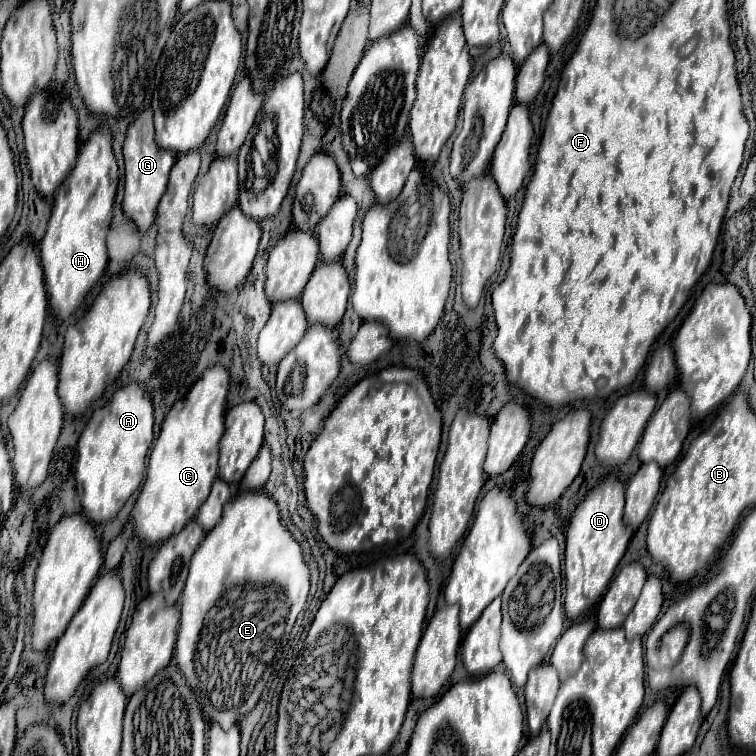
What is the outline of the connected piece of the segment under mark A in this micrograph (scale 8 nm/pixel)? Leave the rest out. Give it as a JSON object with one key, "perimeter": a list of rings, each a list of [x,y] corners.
{"perimeter":[[[128,382],[118,388],[110,402],[100,410],[94,410],[80,440],[78,440],[78,462],[76,462],[76,492],[84,516],[94,524],[112,520],[126,500],[144,482],[146,454],[154,440],[154,414],[152,402],[138,382]]]}

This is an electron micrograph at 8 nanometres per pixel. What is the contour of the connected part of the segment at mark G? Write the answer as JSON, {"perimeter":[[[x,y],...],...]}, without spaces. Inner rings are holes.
{"perimeter":[[[144,110],[126,132],[124,140],[124,164],[126,164],[126,176],[124,176],[124,214],[136,222],[140,232],[146,232],[156,216],[156,206],[166,192],[168,172],[174,164],[174,152],[162,150],[154,142],[154,126],[152,126],[152,110]]]}

